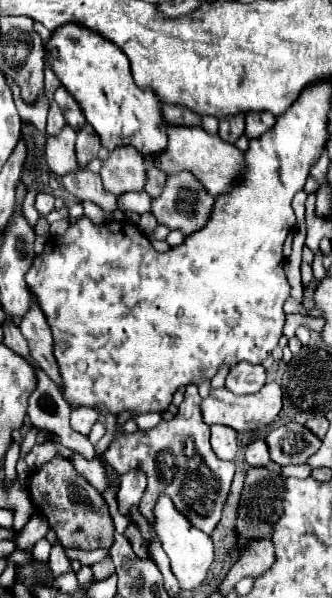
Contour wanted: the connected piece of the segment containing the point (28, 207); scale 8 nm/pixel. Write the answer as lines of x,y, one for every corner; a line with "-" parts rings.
35,178
28,188
25,200
22,204
24,216
33,228
35,228
38,219
40,218
39,213
35,210
35,196
38,192
38,180

